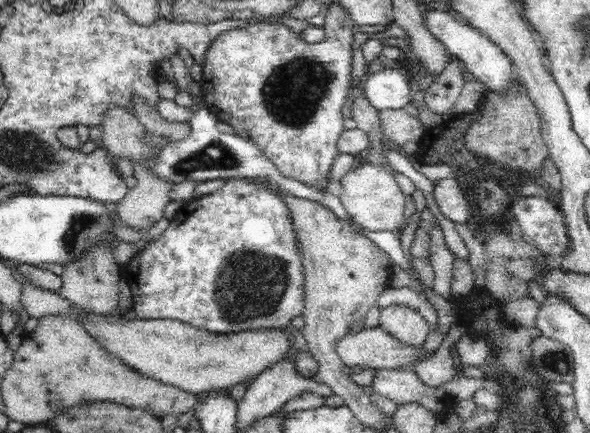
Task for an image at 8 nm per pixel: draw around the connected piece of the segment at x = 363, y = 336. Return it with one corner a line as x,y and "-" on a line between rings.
379,327
366,328
357,333
348,332
340,341
336,342
333,347
336,356
339,357
341,363
348,367
358,365
362,369
413,369
413,365
417,364
420,360
430,357
429,353
424,352
422,345
420,347
411,347
411,345
400,344
399,341
393,339
388,333

